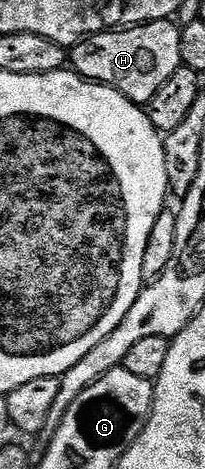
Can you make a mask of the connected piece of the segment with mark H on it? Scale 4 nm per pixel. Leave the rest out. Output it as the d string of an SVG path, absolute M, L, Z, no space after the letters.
M172 20L149 21L146 25L131 25L94 33L72 46L71 69L86 81L111 87L128 101L145 107L155 91L159 91L159 87L163 87L163 83L167 83L167 79L171 79L171 75L182 68L180 38L181 30Z

